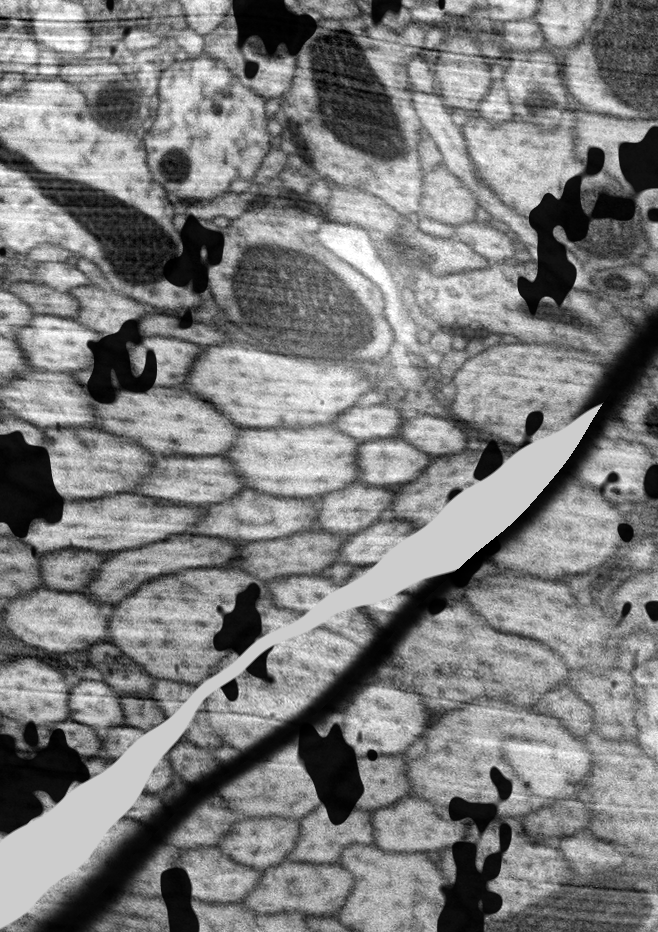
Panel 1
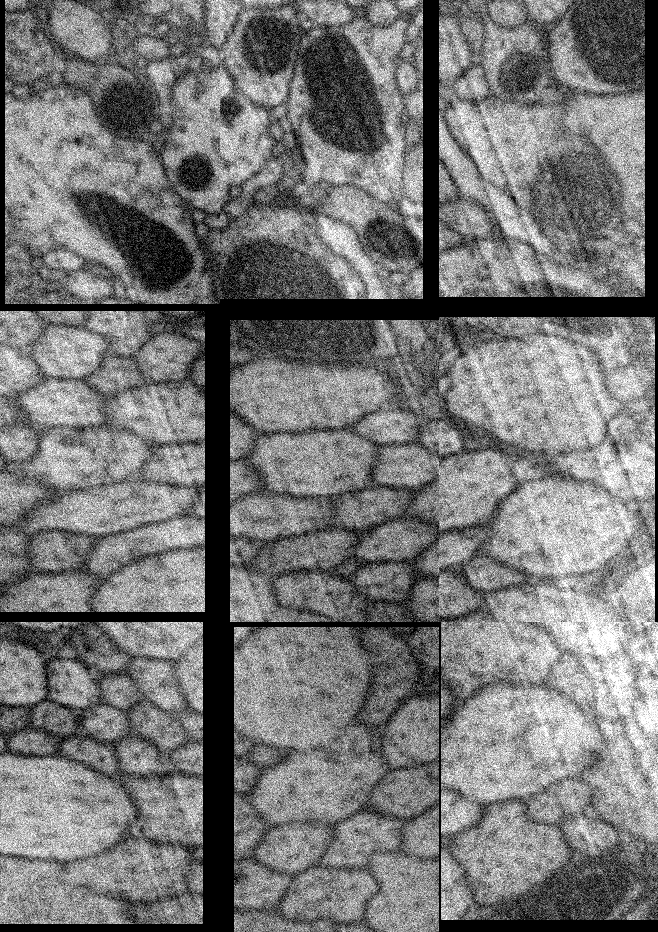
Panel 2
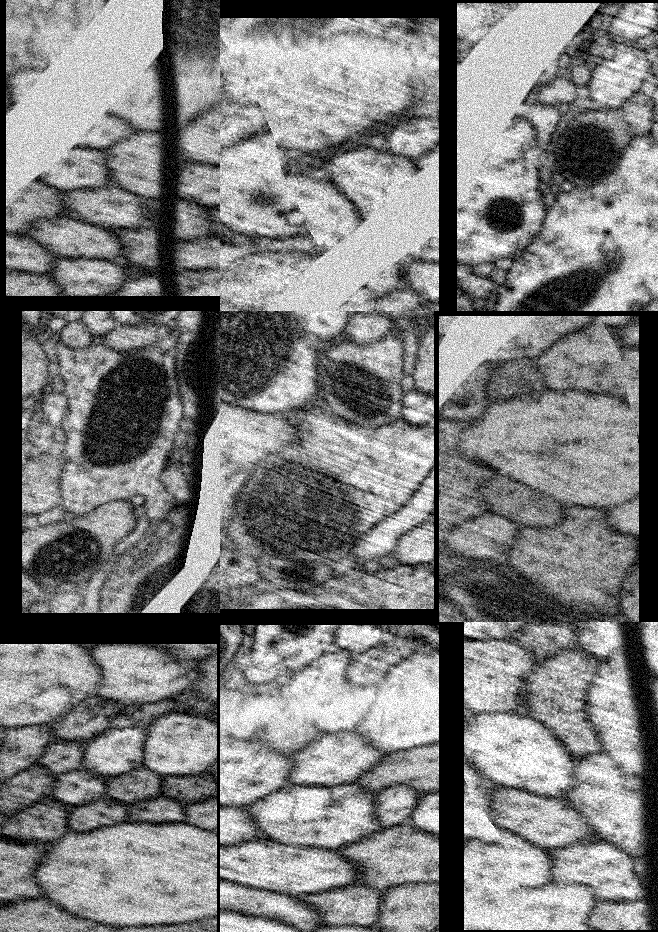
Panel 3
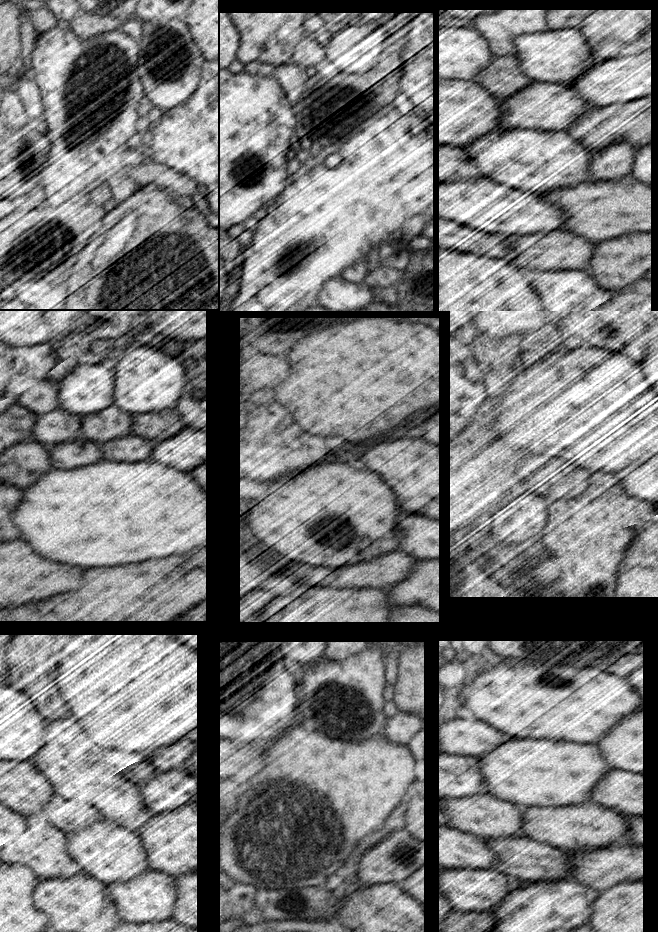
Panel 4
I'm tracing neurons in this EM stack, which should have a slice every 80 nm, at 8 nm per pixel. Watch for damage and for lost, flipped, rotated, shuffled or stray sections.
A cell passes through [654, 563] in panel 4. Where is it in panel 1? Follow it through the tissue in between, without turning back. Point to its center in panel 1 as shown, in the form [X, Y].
[403, 903]

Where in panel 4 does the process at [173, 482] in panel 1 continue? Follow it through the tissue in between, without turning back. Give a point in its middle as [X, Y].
[626, 793]

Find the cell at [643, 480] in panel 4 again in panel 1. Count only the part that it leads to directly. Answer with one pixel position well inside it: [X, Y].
[416, 826]

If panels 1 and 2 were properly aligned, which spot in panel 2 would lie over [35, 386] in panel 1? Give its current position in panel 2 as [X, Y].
[30, 391]

